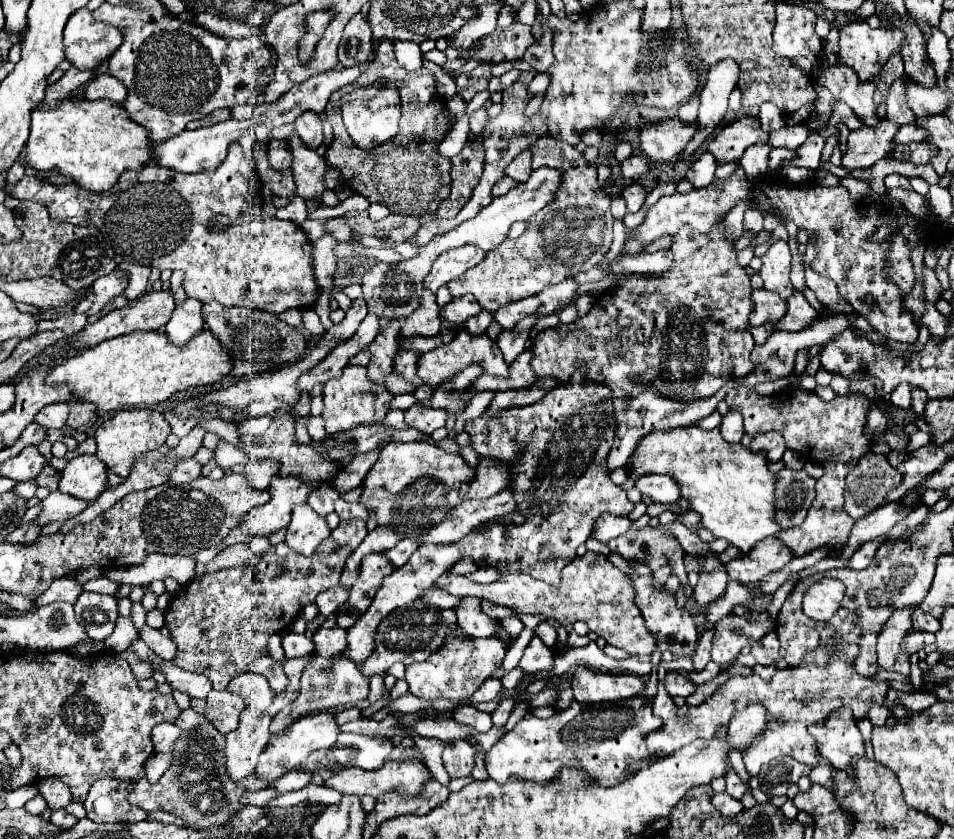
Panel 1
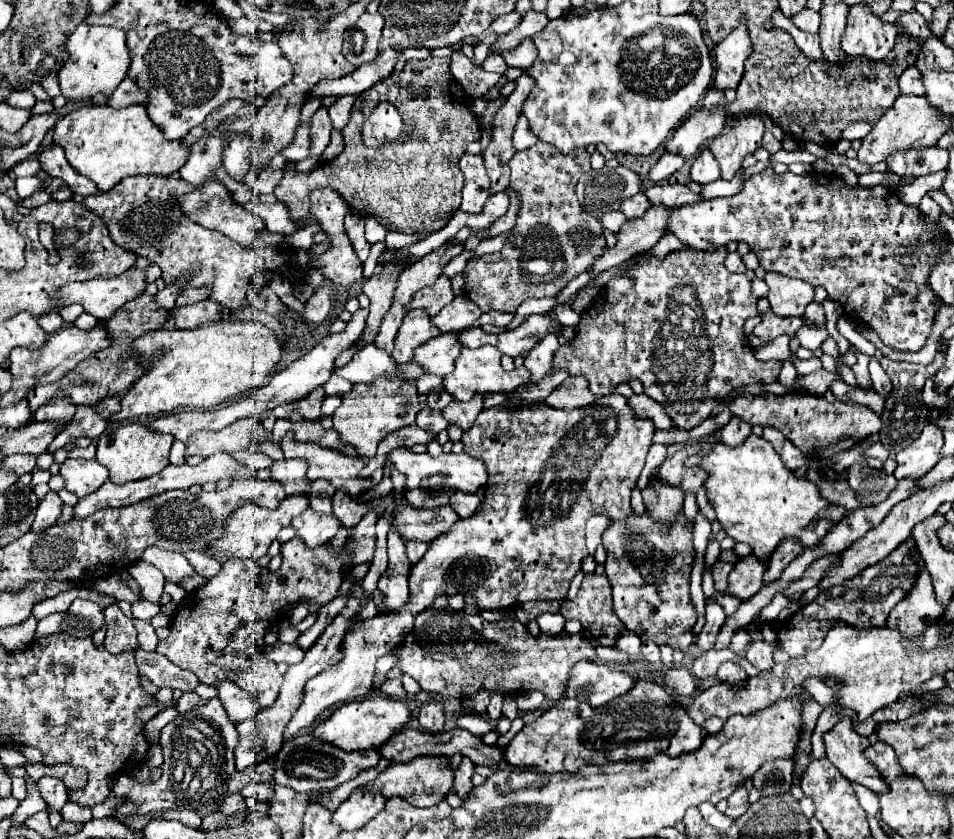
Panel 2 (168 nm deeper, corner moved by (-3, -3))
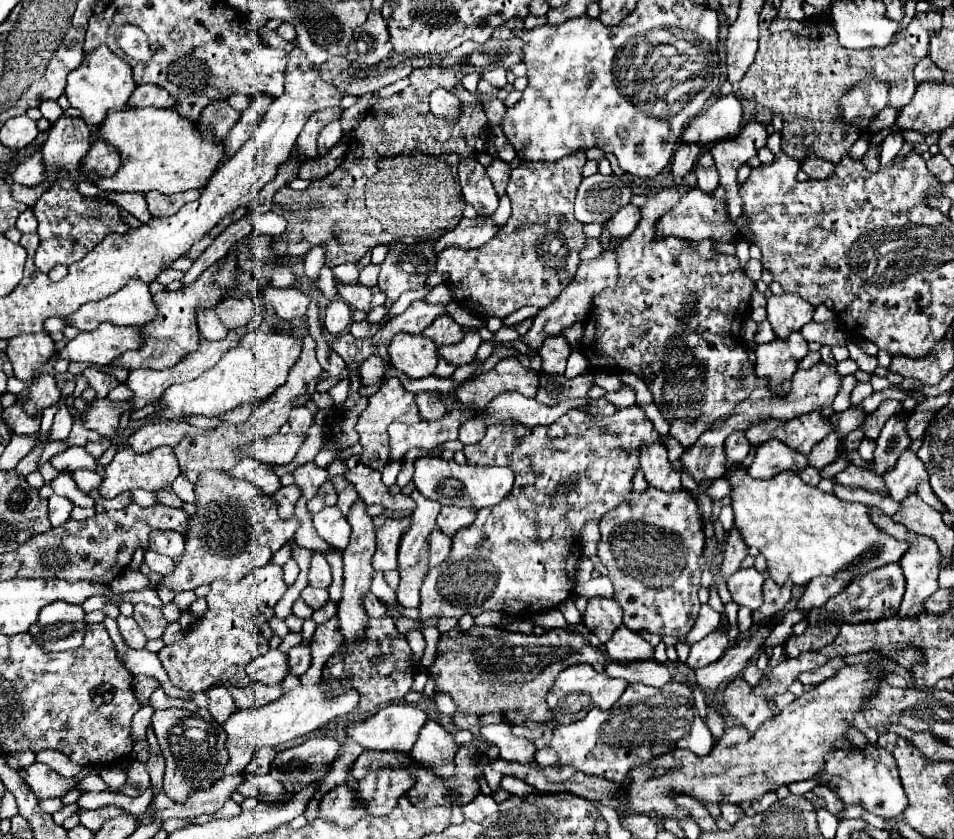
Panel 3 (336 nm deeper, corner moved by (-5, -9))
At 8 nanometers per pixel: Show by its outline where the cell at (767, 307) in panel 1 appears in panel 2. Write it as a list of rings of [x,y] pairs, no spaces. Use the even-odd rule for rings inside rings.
[[[767,311],[761,315],[761,323],[753,329],[753,333],[763,339],[775,339],[781,333],[795,335],[801,325],[803,321],[799,317],[779,317],[773,311]]]

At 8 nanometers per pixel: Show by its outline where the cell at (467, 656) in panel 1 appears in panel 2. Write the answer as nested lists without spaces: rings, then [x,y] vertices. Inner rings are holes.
[[[429,699],[425,705],[421,705],[417,719],[419,719],[421,727],[427,731],[433,731],[433,733],[443,731],[445,723],[443,705],[437,703],[435,699]]]

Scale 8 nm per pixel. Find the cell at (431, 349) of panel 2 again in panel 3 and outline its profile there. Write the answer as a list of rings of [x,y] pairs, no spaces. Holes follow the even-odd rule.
[[[467,331],[461,343],[457,343],[453,347],[441,347],[439,353],[453,365],[467,365],[473,361],[481,343],[483,343],[483,339],[477,331]]]

